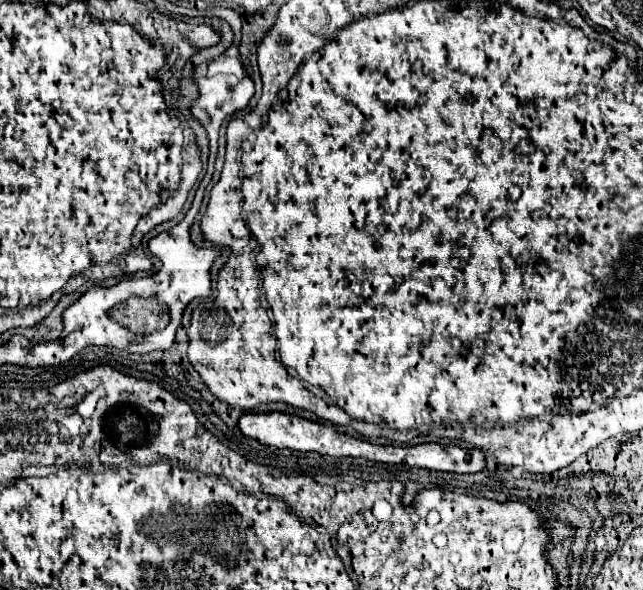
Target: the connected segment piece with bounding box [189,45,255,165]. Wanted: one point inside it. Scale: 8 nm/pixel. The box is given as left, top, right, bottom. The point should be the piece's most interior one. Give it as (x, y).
(218, 98)

